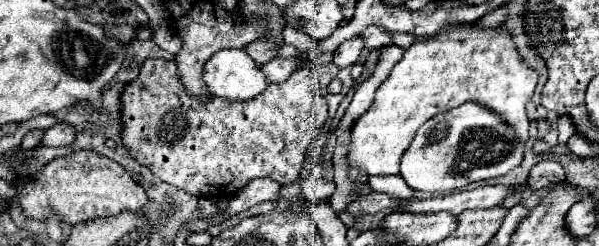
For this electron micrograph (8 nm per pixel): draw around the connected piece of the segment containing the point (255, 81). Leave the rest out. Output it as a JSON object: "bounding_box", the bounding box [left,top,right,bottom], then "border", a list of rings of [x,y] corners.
{"bounding_box":[203,50,269,100],"border":[[[221,50],[205,64],[203,80],[213,96],[249,100],[261,94],[269,82],[261,66],[245,50]]]}

